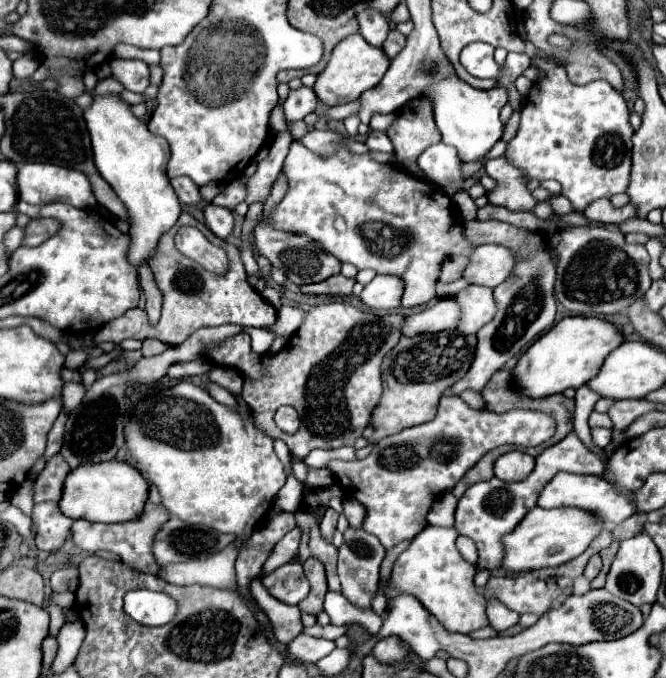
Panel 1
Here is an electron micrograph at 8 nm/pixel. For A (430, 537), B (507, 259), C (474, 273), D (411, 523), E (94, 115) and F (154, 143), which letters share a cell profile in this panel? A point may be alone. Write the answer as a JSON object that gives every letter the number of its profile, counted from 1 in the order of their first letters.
{"A":1,"B":2,"C":2,"D":3,"E":4,"F":4}

